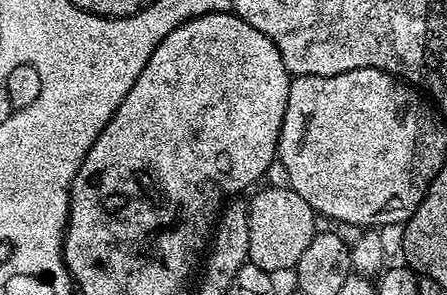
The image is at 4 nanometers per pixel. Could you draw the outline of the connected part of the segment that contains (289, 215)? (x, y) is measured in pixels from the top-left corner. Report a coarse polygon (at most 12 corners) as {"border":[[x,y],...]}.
{"border":[[289,186],[248,199],[249,262],[297,268],[316,212]]}

